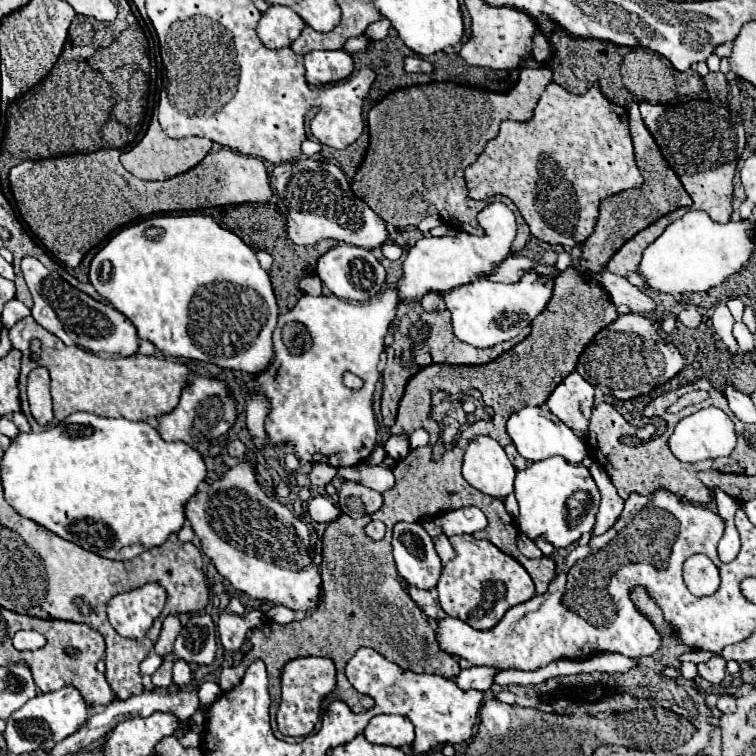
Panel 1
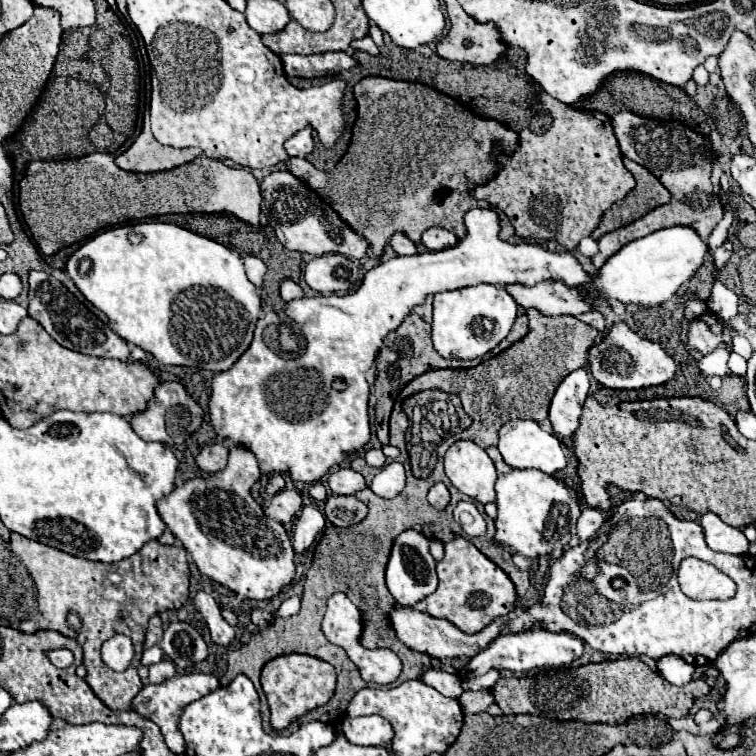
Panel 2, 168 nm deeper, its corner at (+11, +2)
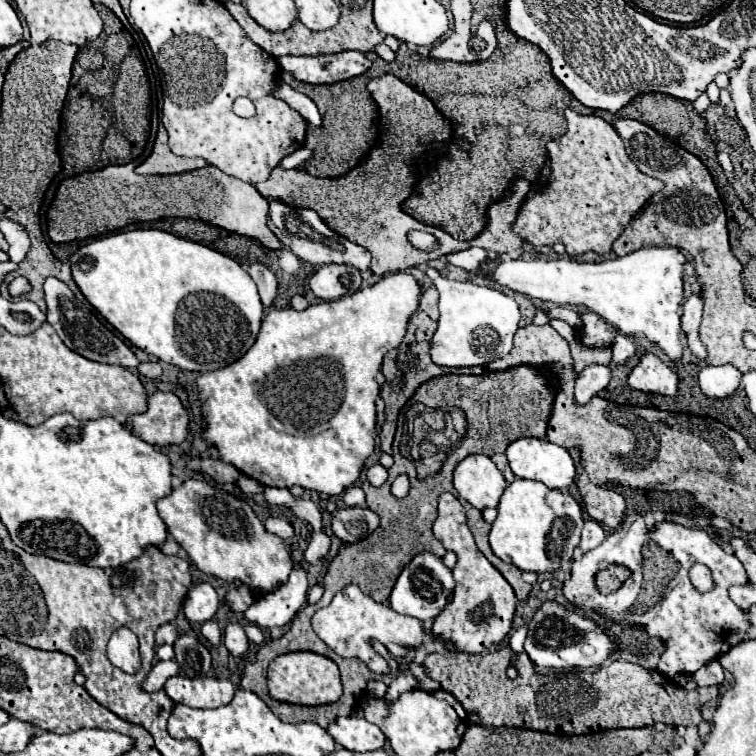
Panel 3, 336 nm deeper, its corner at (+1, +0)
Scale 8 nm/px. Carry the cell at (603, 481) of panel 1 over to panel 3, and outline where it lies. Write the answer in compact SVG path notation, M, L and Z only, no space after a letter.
M587 519L585 525L583 525L583 531L581 531L581 541L579 541L579 549L583 553L595 549L597 545L601 545L605 539L605 531L601 527L601 523L597 523L595 519Z

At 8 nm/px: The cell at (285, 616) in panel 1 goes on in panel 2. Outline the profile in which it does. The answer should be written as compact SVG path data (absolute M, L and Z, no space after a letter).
M291 595L289 599L285 599L283 603L281 603L281 607L275 611L275 615L279 615L279 617L293 617L293 615L297 615L297 611L299 611L299 603L301 603L301 597L299 595Z

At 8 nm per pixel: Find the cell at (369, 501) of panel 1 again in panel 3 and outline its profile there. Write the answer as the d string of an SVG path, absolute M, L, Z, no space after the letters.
M345 507L339 509L331 521L333 535L343 543L351 545L367 535L371 535L379 527L379 515L367 507Z

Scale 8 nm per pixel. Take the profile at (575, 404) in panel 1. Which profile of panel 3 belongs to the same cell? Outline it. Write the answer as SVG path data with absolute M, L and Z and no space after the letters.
M589 365L585 367L575 385L575 401L585 405L593 395L603 391L611 381L611 371L607 365Z

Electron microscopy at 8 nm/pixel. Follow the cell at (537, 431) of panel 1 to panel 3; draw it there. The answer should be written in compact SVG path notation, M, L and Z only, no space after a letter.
M519 439L507 447L515 477L541 481L549 489L565 489L575 479L575 463L567 449L547 439Z

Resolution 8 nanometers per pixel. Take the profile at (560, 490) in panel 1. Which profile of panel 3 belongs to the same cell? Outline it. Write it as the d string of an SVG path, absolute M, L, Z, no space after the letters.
M515 479L501 495L497 511L497 519L489 531L489 545L501 561L521 571L553 573L573 559L573 549L579 545L583 515L579 503L571 495L547 489L539 481Z

